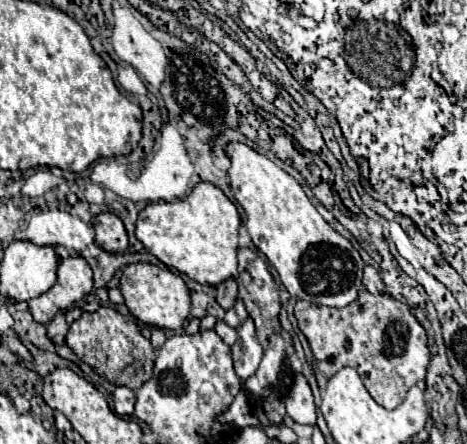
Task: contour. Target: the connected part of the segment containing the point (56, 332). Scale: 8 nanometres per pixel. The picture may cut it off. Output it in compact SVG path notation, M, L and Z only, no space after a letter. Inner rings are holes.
M63 312L55 314L55 318L47 324L47 336L49 336L55 344L65 344L67 330L69 330L69 324L65 322L65 314L63 314Z

